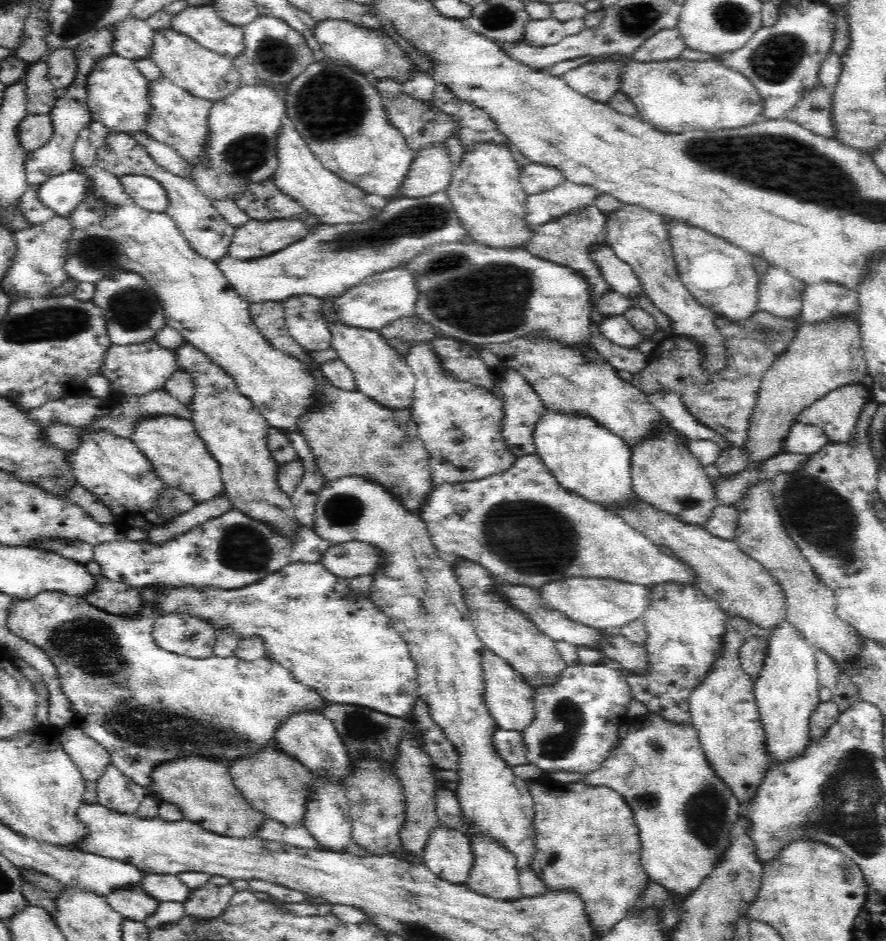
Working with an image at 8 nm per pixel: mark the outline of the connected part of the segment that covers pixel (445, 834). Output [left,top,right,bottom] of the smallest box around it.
[423,826,476,888]

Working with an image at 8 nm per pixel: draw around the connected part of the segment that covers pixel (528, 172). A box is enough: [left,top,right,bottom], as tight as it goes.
[521,163,567,195]

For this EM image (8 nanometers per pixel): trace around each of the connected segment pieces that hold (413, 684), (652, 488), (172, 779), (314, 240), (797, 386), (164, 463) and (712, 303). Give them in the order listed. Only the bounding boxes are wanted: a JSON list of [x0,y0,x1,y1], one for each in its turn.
[[160,562,421,720],[632,434,722,527],[154,758,269,838],[218,190,466,303],[742,320,868,470],[132,416,227,505],[669,221,761,324]]

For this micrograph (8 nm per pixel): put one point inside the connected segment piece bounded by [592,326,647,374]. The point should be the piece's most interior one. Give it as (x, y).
(620, 358)

